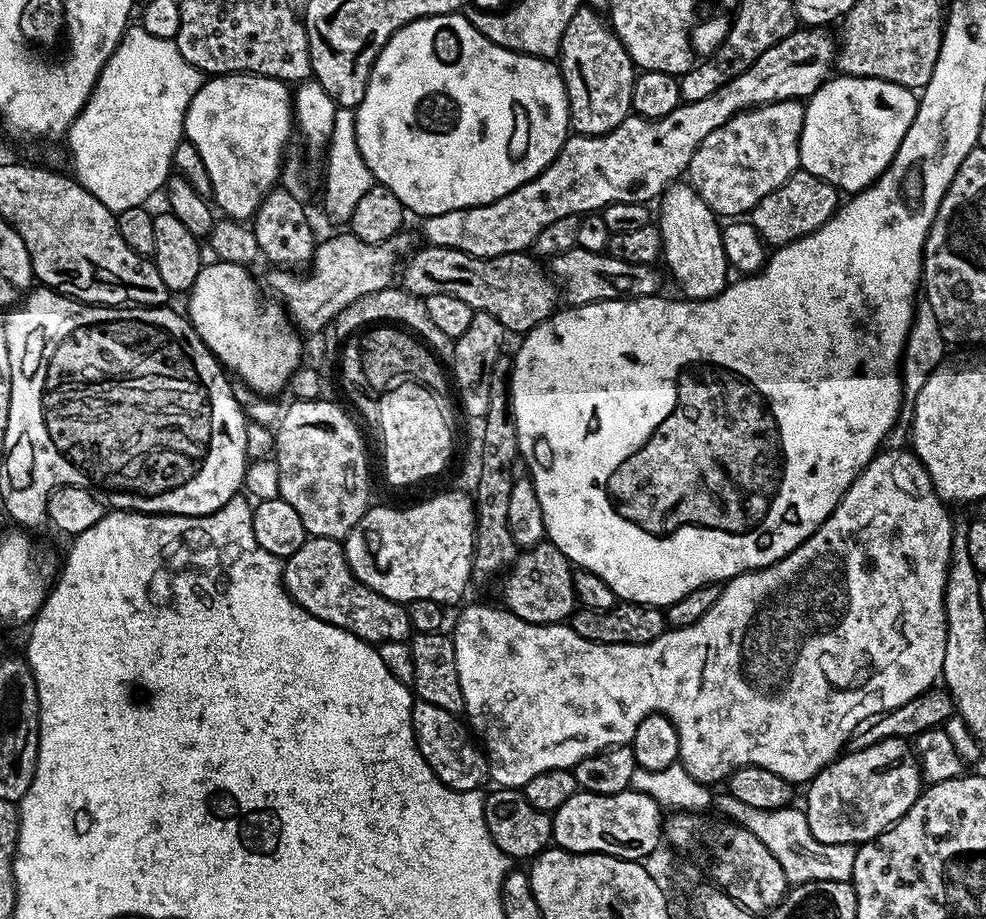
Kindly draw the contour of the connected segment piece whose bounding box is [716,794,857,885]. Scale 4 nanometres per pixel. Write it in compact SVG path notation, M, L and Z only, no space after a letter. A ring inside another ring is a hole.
M721 794L721 796L717 798L716 804L726 815L728 815L725 817L739 824L740 827L748 832L754 833L758 838L758 842L762 842L762 846L766 846L766 850L770 850L770 854L774 854L774 858L778 858L778 866L782 866L782 870L786 874L789 885L810 882L811 880L851 881L857 845L818 842L818 838L814 838L814 834L810 834L808 813L803 807L796 808L797 806L789 806L786 808L779 808L773 812L770 810L754 810L754 806L746 806L743 802L738 802L738 798L734 798L727 794Z

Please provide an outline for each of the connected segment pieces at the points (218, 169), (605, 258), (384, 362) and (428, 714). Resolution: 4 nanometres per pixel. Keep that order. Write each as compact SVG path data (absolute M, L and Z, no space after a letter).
M228 73L224 76L209 77L203 81L201 87L198 89L192 98L184 118L184 136L189 140L195 149L198 150L202 157L202 162L206 165L206 172L210 176L212 196L214 197L214 204L217 209L220 208L225 217L238 220L241 222L247 221L249 218L256 215L256 208L260 205L260 201L265 192L275 187L280 177L280 165L283 160L283 153L289 145L289 138L291 132L294 132L294 113L292 110L292 92L289 85L282 80L272 79L269 76L254 75L252 73Z
M577 247L566 250L566 254L553 256L550 260L551 275L562 285L563 299L565 296L572 306L611 300L637 300L657 295L661 288L656 270L650 264L622 262L604 252L591 252Z
M372 326L363 336L364 340L359 341L362 370L366 370L366 378L370 378L372 388L384 390L397 382L422 382L425 388L431 388L437 396L447 397L447 392L450 392L450 380L445 369L444 372L440 369L441 361L432 349L413 333L400 326Z
M415 699L411 708L412 729L419 753L442 783L459 792L483 789L490 780L488 757L472 741L467 725L455 713L422 699Z

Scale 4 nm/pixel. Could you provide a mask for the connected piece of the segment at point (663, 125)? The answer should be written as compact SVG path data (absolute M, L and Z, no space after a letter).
M820 26L801 27L786 38L782 38L782 42L770 46L770 50L762 54L762 58L758 58L745 72L738 74L718 90L714 90L710 98L702 98L689 104L681 102L664 117L649 120L644 116L630 114L617 128L604 136L569 135L560 148L560 153L533 180L518 186L510 194L489 204L423 217L424 236L428 239L425 241L434 248L462 250L471 256L494 258L502 254L531 249L536 243L538 234L542 234L542 230L546 230L550 222L558 222L558 218L596 214L614 202L648 204L655 201L664 195L668 185L677 183L687 173L688 163L691 162L702 140L714 130L718 130L727 120L734 118L744 109L762 107L764 104L778 103L780 100L803 101L814 95L833 71L838 51L837 41L833 37L831 40L824 32L827 31Z

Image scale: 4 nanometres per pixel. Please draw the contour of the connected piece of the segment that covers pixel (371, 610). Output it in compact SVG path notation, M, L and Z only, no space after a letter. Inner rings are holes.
M309 536L294 554L287 556L283 566L284 588L291 594L292 601L322 622L345 628L373 646L380 646L383 640L407 641L413 635L407 607L358 582L346 562L341 541Z

